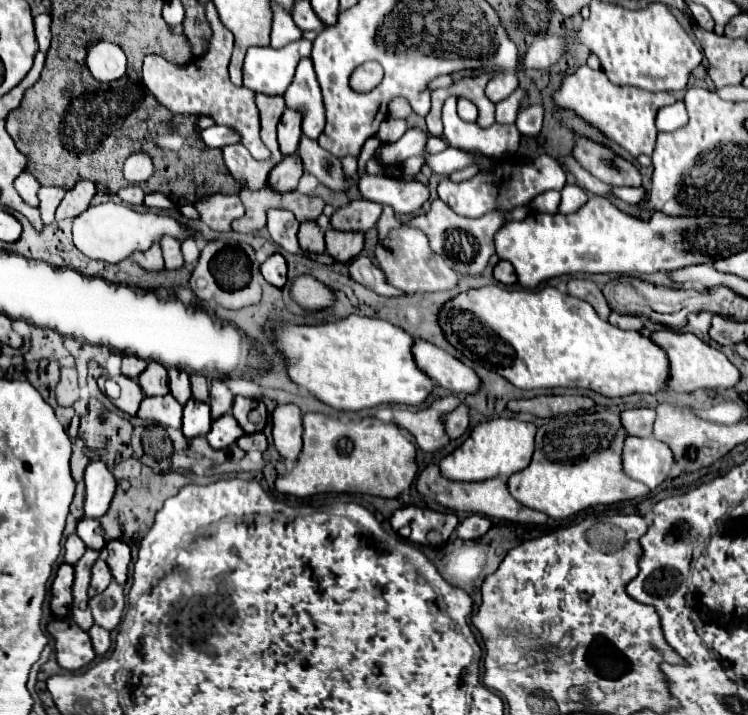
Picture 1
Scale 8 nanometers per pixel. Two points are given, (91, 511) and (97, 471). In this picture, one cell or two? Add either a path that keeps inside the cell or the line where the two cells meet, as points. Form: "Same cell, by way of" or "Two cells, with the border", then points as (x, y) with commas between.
Same cell, by way of (96, 491)

